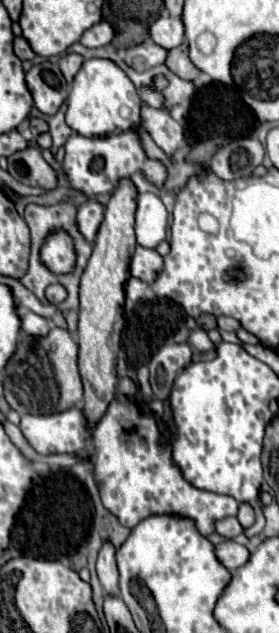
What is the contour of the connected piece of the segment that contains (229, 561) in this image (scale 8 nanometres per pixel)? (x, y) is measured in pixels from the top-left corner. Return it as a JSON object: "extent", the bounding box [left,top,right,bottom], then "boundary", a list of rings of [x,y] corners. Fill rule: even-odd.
{"extent":[215,540,249,570],"boundary":[[[225,540],[215,546],[215,556],[227,570],[235,570],[249,560],[249,550],[233,540]]]}

